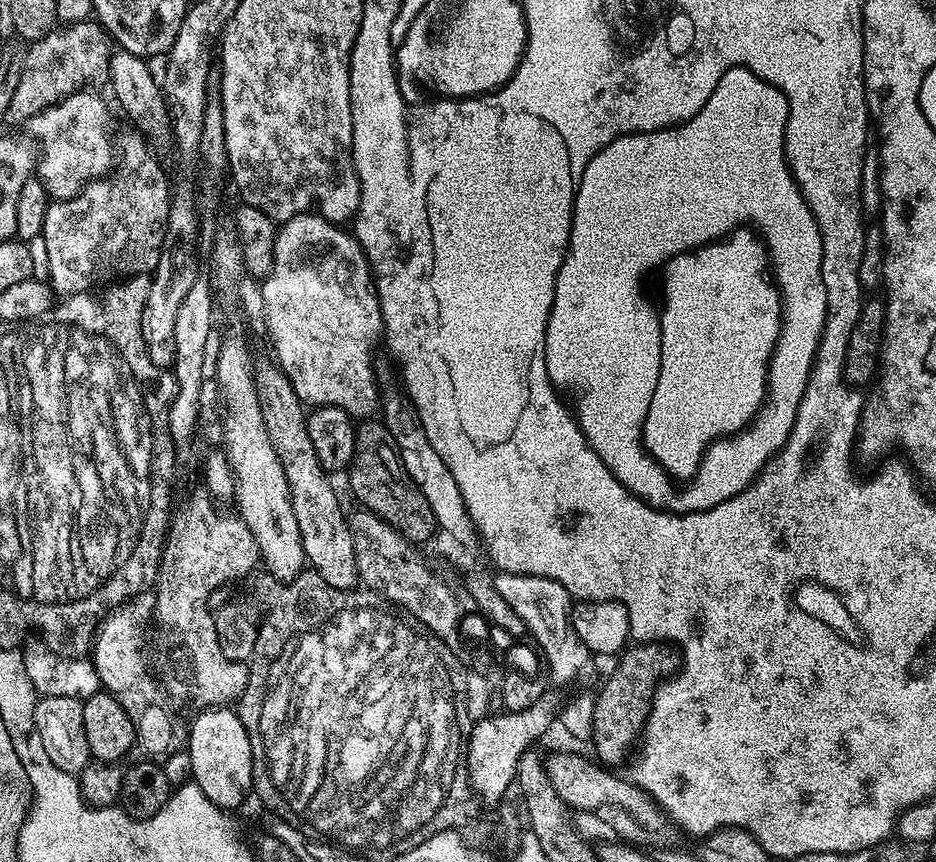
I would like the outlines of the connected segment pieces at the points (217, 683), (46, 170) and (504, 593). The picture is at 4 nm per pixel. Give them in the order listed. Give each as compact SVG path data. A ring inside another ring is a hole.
M204 494L201 495L201 500L194 500L190 504L186 505L184 509L179 509L179 512L176 515L173 515L171 525L168 529L168 539L164 541L164 557L160 563L160 574L158 577L158 583L155 585L154 593L156 592L156 602L154 601L154 612L155 615L164 616L164 620L167 623L169 629L179 629L180 633L184 637L184 641L187 641L188 647L192 648L192 655L195 655L196 658L196 667L199 669L198 679L200 688L202 689L203 697L209 699L217 699L220 706L232 706L239 701L240 696L247 689L248 684L248 673L250 671L249 665L242 661L230 661L222 654L222 649L218 646L218 634L215 633L215 622L213 620L213 609L208 609L208 599L219 590L223 584L228 584L231 580L240 580L245 576L245 578L251 577L254 569L257 567L260 551L258 546L254 542L254 538L250 534L250 530L246 526L246 522L241 520L239 515L232 514L232 516L223 516L222 513L218 512L215 508L217 505L214 503L213 497Z
M78 90L73 96L67 96L51 108L36 113L30 121L30 127L33 138L40 143L34 172L52 200L69 200L71 196L79 195L88 181L103 177L113 167L114 150L108 146L108 134L104 130L104 104L92 90Z
M501 572L495 577L498 594L509 603L515 614L522 616L527 631L534 639L535 647L542 650L543 659L552 667L553 677L568 680L590 658L587 646L578 638L570 615L574 605L573 597L557 580L541 576L523 576L513 572ZM544 648L544 650L543 650ZM548 659L548 660L547 660Z

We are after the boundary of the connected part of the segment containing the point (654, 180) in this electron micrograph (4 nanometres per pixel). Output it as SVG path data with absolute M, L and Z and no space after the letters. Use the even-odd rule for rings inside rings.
M731 68L726 70L718 78L718 86L714 94L694 114L694 118L683 121L679 127L657 128L655 130L641 130L631 132L628 136L618 136L604 147L589 164L584 167L584 173L580 179L580 185L576 187L576 199L570 209L570 227L568 229L568 247L563 253L559 270L554 273L554 287L552 289L552 309L546 313L546 348L544 349L544 361L548 377L553 389L557 393L566 395L572 399L571 411L576 418L576 426L579 428L596 428L596 436L612 436L612 428L628 428L628 492L636 496L643 503L657 509L667 510L673 514L685 512L710 512L714 506L727 504L731 496L743 491L763 469L764 465L788 443L788 436L792 433L794 418L798 414L798 406L802 400L802 394L806 390L806 382L812 373L812 363L818 350L820 335L824 329L826 314L826 286L822 283L822 254L825 252L826 236L818 230L818 222L805 202L800 192L796 179L792 177L792 171L788 169L788 159L784 153L784 131L788 121L788 99L770 82L758 78L748 68ZM747 226L754 230L755 235L762 241L770 261L770 272L774 277L774 283L780 293L782 305L782 319L780 322L780 336L772 348L772 356L768 360L768 378L766 381L766 395L764 403L752 418L752 423L741 428L739 432L719 437L712 441L704 450L704 457L696 468L696 473L687 481L688 488L680 488L675 492L672 489L673 477L665 472L664 467L657 462L655 456L646 450L646 425L650 419L654 390L658 386L658 374L660 373L660 359L662 358L662 338L660 337L661 313L648 301L644 293L644 275L651 268L659 269L673 256L690 252L694 248L701 248L703 244L711 244L721 238L727 237L737 228Z

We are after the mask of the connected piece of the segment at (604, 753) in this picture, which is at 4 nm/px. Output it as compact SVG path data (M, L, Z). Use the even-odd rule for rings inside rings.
M636 642L616 661L616 669L609 674L608 681L600 688L600 693L595 693L594 696L596 705L590 747L596 751L595 759L604 766L622 763L627 758L628 751L637 747L644 726L648 723L648 716L652 712L656 689L665 680L676 675L682 664L682 656L668 642Z

